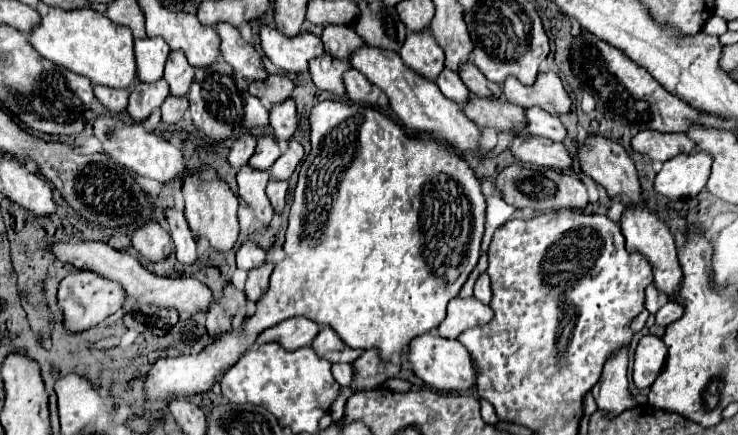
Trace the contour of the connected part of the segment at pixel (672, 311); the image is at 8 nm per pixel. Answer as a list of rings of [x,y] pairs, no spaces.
[[[666,302],[658,312],[656,312],[656,324],[658,326],[668,326],[674,320],[678,320],[684,314],[684,308],[676,302]]]

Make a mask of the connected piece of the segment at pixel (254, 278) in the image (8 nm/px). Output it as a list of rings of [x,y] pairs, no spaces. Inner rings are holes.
[[[266,262],[264,266],[258,266],[258,268],[252,268],[248,272],[248,278],[246,278],[246,296],[250,302],[256,302],[268,288],[268,278],[272,274],[272,268],[274,264],[272,262]]]

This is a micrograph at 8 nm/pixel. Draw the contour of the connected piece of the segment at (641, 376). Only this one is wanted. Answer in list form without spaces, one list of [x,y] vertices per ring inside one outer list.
[[[644,336],[638,342],[636,354],[634,354],[634,372],[632,380],[636,388],[648,388],[654,384],[658,374],[662,372],[662,366],[666,362],[666,346],[658,336]]]

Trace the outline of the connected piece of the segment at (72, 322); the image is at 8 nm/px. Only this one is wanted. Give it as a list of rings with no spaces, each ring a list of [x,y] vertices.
[[[78,270],[78,272],[68,274],[60,282],[60,288],[58,288],[58,304],[64,312],[64,324],[68,332],[82,332],[92,326],[98,326],[102,320],[106,320],[116,310],[120,310],[124,300],[126,300],[126,292],[118,282],[108,280],[90,270]]]

